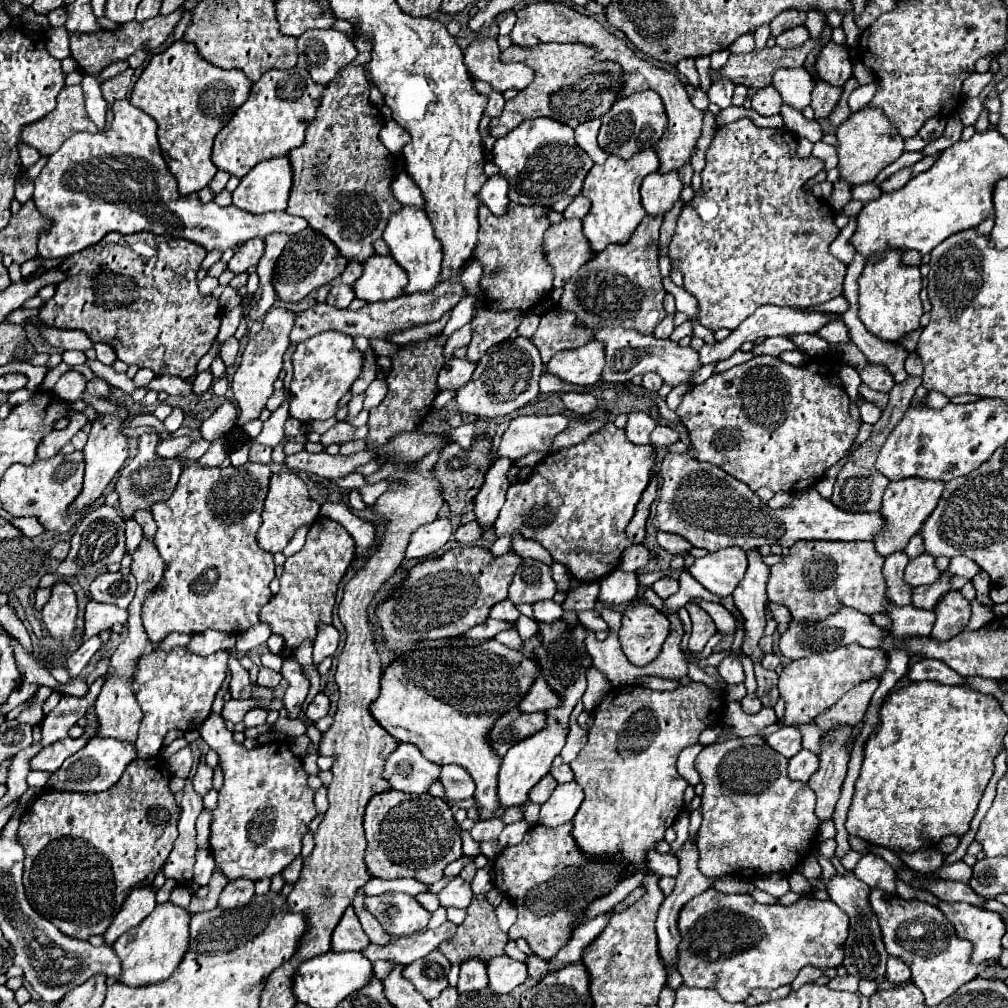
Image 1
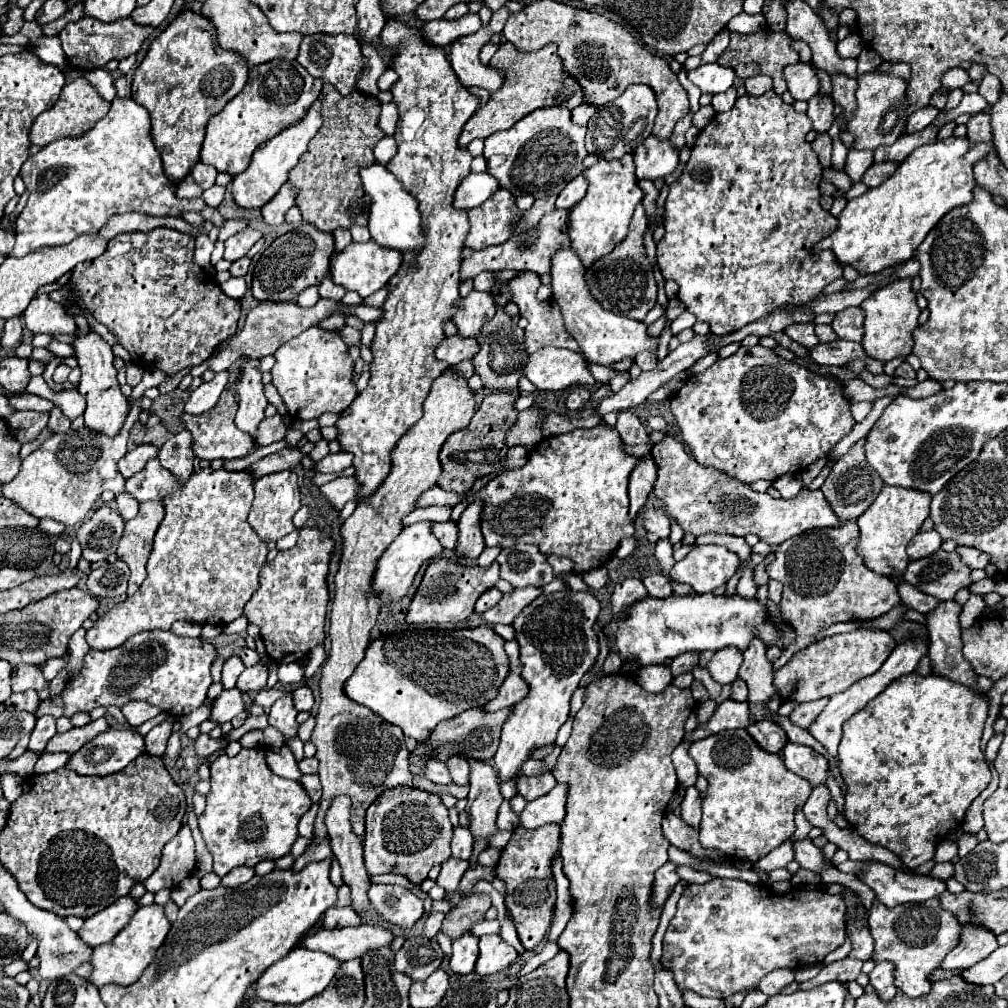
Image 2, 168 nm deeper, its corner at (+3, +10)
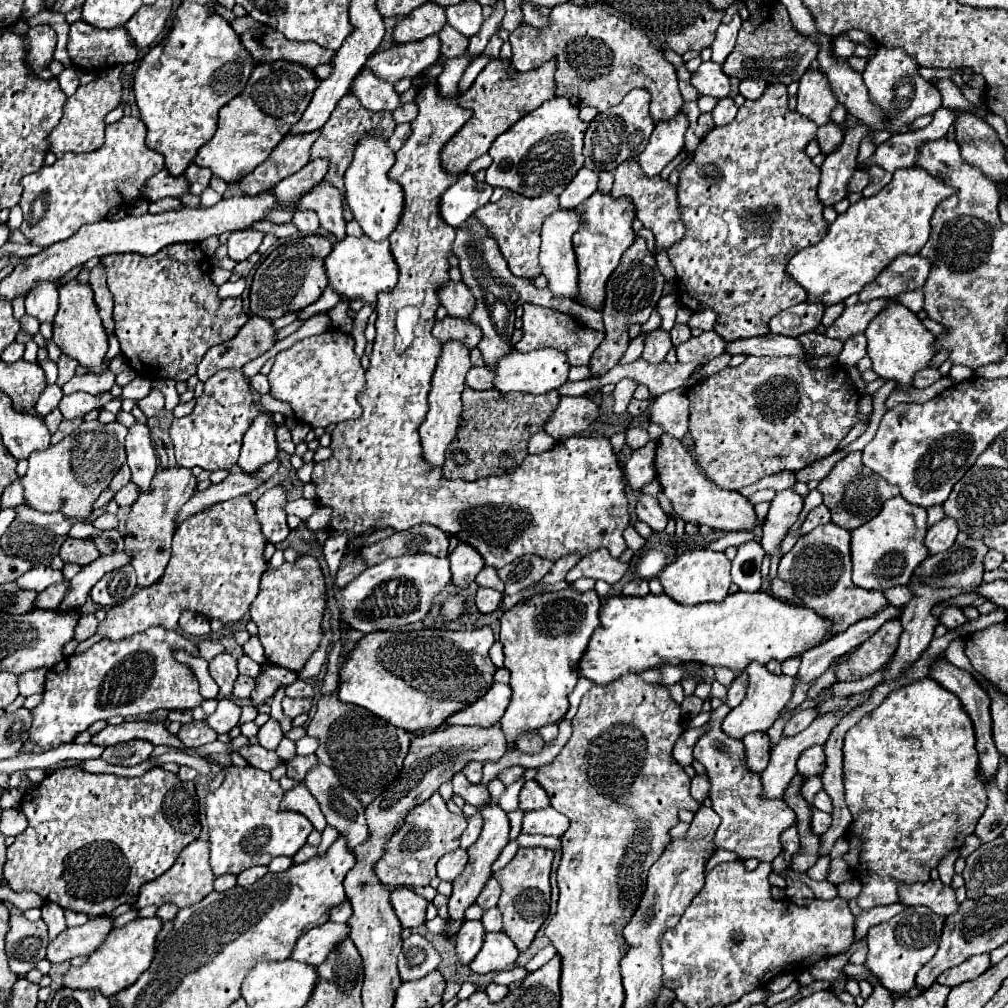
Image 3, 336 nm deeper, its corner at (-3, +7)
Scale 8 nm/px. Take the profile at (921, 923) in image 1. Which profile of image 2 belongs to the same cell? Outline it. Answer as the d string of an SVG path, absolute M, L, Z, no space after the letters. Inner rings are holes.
M938 899L924 903L906 903L894 909L874 901L868 917L870 935L874 939L872 961L894 963L894 985L898 991L910 997L920 997L930 991L930 981L926 975L940 967L942 959L958 945L960 927L954 915L940 907Z

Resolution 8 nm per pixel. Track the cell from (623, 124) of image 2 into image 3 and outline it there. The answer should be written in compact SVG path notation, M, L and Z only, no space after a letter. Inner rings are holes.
M634 88L624 96L624 100L608 108L606 112L600 112L586 130L584 138L584 156L586 156L586 168L602 172L614 172L616 166L630 158L638 158L638 154L644 150L648 144L648 138L654 130L654 120L650 116L650 94L644 88Z

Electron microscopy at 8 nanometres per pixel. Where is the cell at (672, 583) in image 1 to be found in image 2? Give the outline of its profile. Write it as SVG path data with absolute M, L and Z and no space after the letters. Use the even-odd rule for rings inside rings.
M660 573L648 575L648 577L644 577L642 581L644 581L644 587L648 589L648 595L652 595L652 597L664 599L664 597L672 595L672 585L670 585L668 579L666 579L664 575L660 575Z

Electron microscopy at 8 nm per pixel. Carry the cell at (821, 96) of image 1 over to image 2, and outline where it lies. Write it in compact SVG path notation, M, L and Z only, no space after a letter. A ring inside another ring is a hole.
M816 95L808 101L808 117L812 119L812 129L816 133L828 133L834 123L834 101L824 95Z

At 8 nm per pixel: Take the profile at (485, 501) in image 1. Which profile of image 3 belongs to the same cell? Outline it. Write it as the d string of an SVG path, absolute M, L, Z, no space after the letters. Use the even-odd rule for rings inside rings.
M458 542L458 546L452 550L450 564L452 582L460 588L466 588L484 568L484 560L480 558L480 554L476 554L476 550L472 550L472 546L468 546L466 542Z

